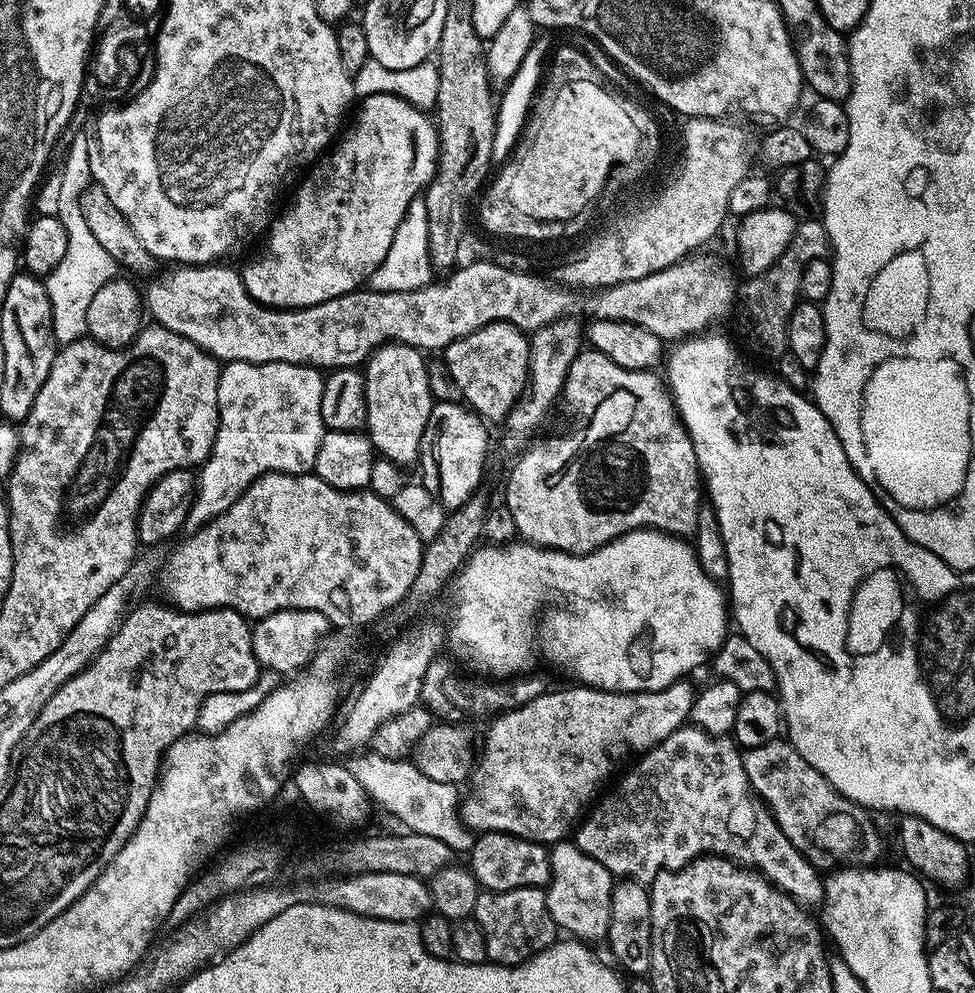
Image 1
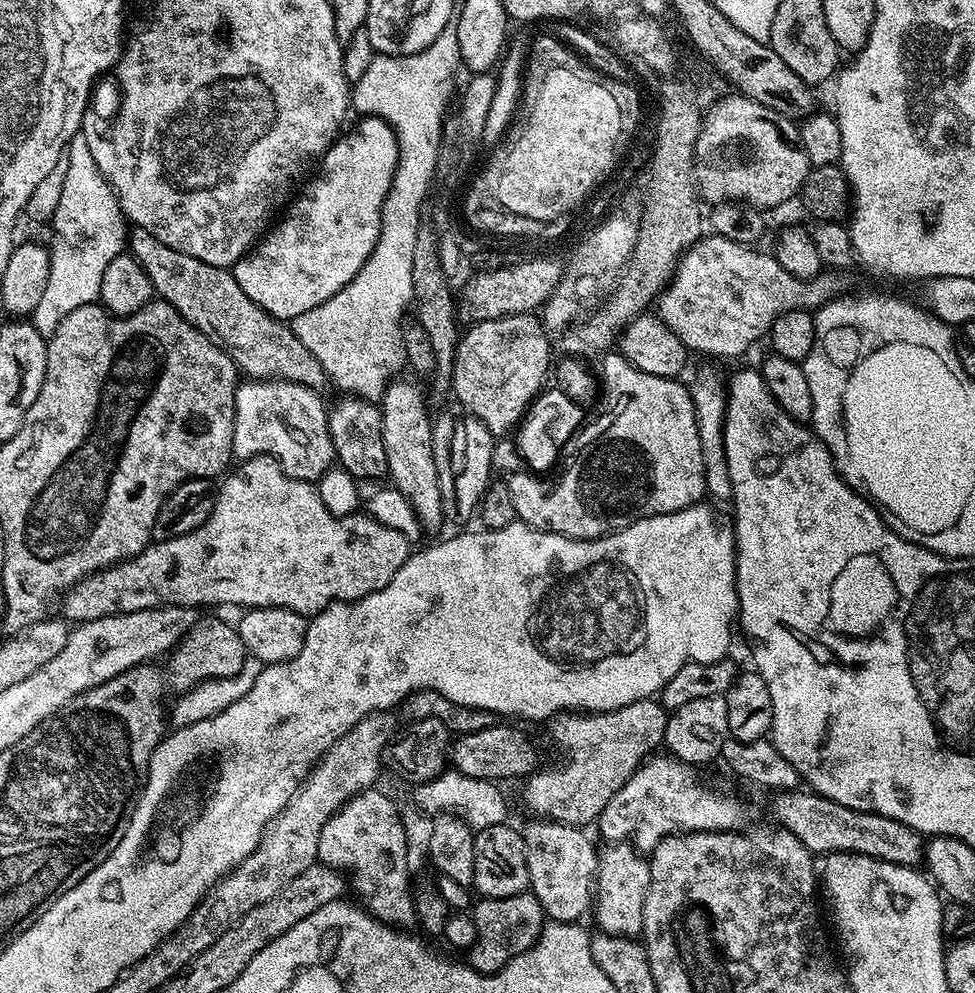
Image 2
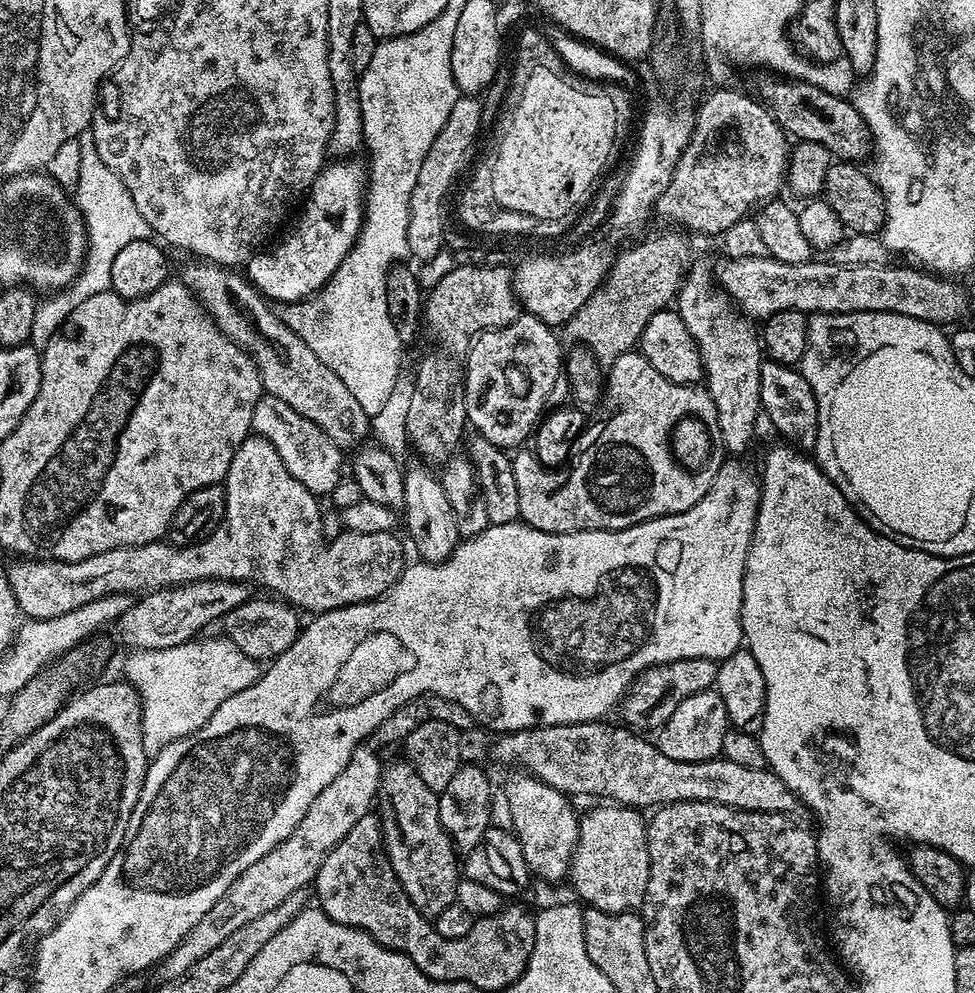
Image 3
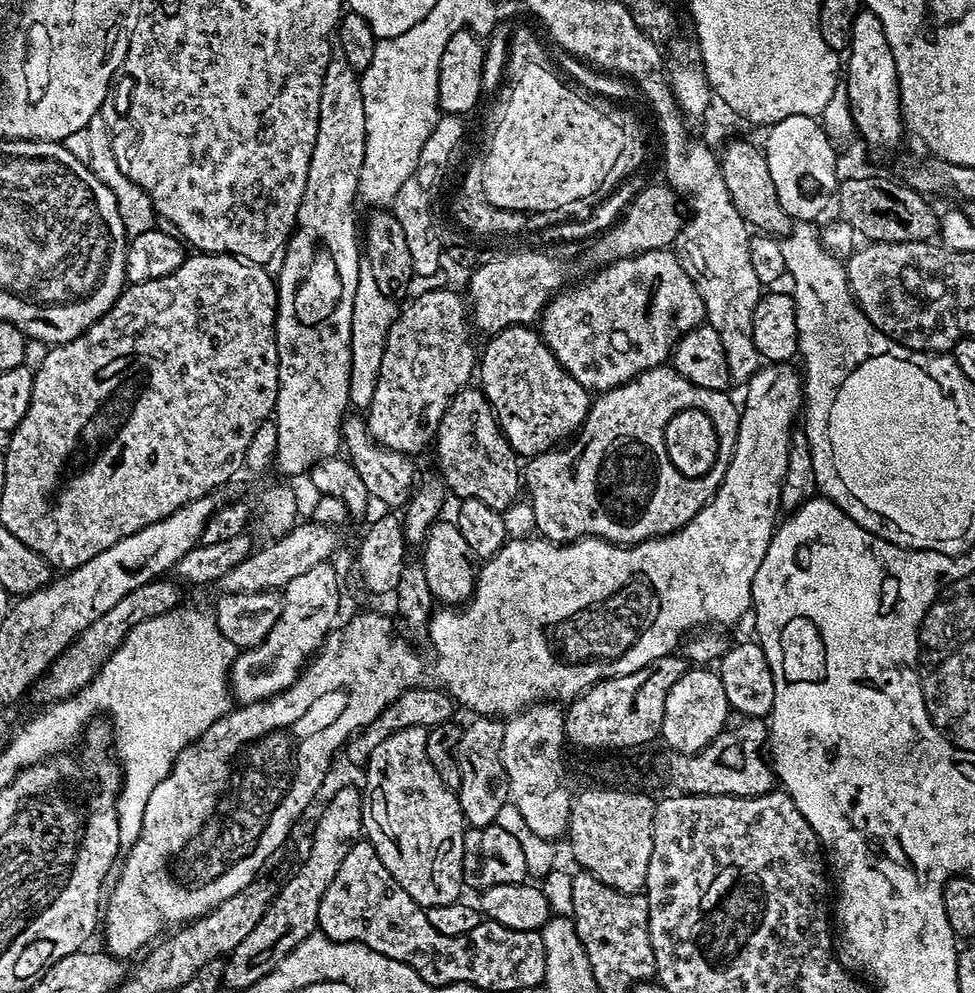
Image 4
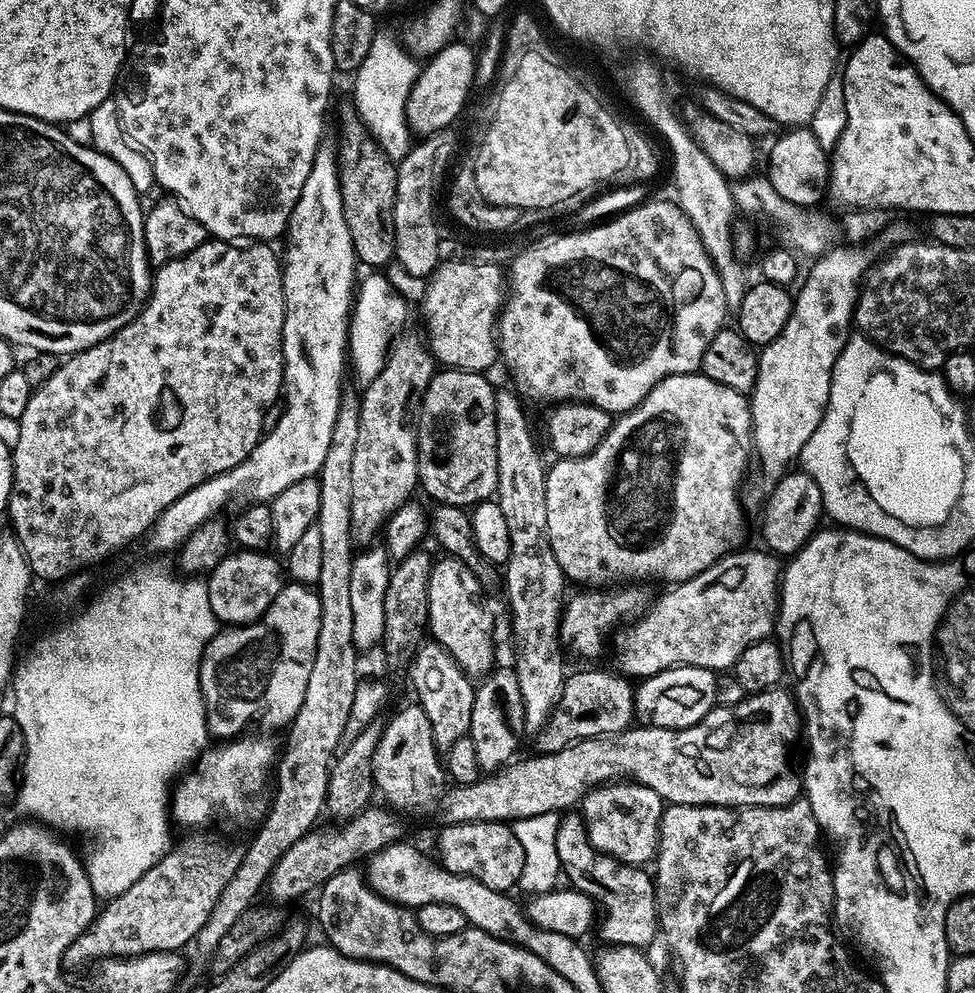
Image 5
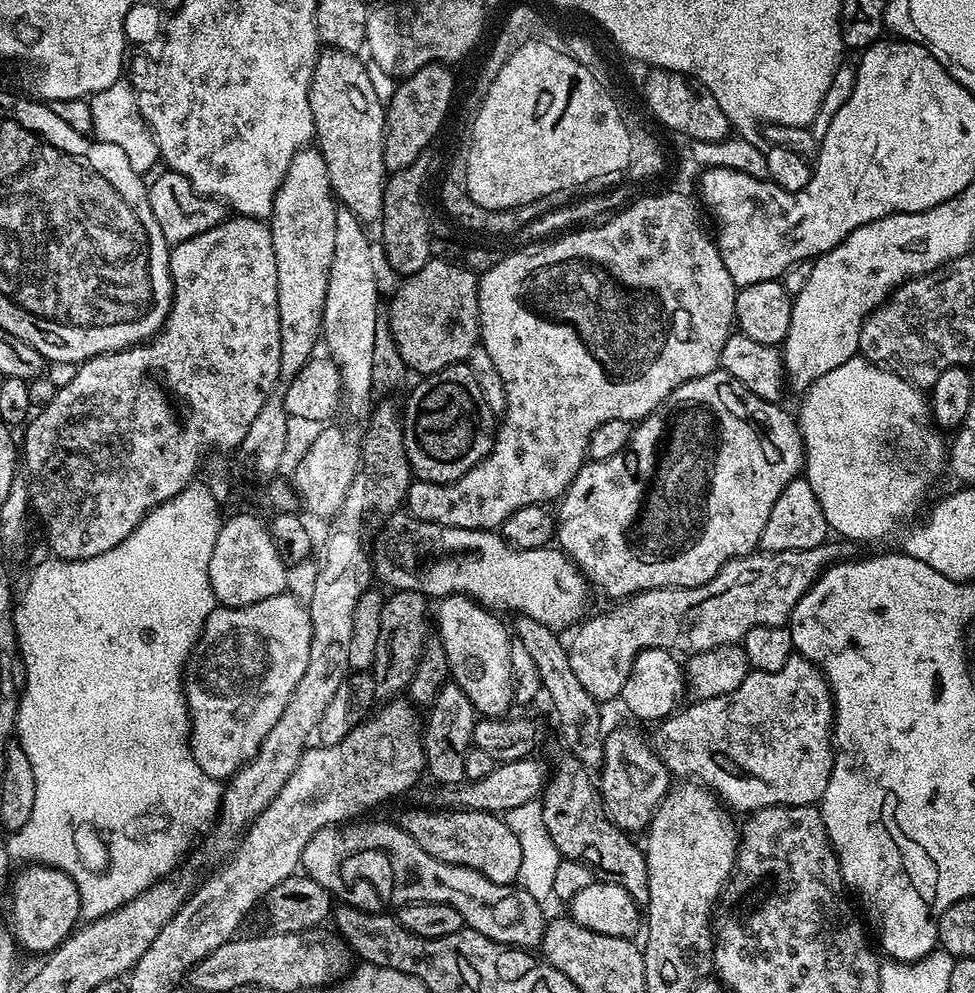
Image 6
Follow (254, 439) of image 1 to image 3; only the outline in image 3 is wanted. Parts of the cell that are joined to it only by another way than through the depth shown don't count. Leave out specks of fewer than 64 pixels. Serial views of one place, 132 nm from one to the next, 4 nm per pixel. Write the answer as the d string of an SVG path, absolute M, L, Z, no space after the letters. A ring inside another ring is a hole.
M267 394L261 395L260 401L254 406L254 418L252 419L252 432L255 435L266 438L274 450L278 450L278 458L294 474L306 490L310 490L317 498L327 497L338 486L342 475L340 469L340 455L342 449L327 437L326 433L297 410L292 410L286 402Z

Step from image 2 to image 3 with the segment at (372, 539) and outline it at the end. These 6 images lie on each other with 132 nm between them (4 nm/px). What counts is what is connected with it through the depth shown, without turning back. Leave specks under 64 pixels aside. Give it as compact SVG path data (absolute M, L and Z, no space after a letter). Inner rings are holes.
M255 434L246 437L242 446L238 446L222 483L226 494L226 510L222 522L205 540L199 540L197 544L136 544L132 548L106 550L78 562L13 559L13 564L9 563L7 569L17 609L29 620L45 620L58 618L58 614L70 614L70 610L78 610L78 606L86 606L86 602L106 598L106 594L115 592L150 593L160 588L175 588L178 584L193 584L195 580L243 580L269 588L273 597L287 602L297 610L305 608L308 614L319 614L351 604L365 604L367 600L379 600L395 586L396 579L404 572L404 548L400 545L396 532L358 534L344 530L339 536L326 542L324 522L318 515L318 508L316 512L318 498L310 490L306 490L306 486L302 486L302 482L298 482L294 474L290 474L290 470L286 470L282 458L278 458L278 450L274 450L274 446L266 442L266 438Z

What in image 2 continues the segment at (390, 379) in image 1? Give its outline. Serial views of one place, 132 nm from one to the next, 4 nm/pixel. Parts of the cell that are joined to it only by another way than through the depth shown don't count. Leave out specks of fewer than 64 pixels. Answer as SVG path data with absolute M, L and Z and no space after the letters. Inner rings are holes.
M393 379L384 391L382 401L382 442L386 446L386 462L391 483L414 506L421 529L436 528L445 523L442 508L442 490L438 490L438 466L434 466L432 449L433 417L428 417L424 396L416 384L408 380Z

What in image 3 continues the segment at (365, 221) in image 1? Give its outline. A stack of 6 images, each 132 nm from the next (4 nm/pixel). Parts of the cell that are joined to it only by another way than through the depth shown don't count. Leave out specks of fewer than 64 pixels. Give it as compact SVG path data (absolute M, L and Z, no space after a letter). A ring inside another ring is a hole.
M336 158L325 163L306 193L304 213L296 229L269 256L253 254L248 257L246 276L269 301L280 304L307 301L328 283L338 266L342 266L364 221L368 169L363 159L356 159L360 158Z

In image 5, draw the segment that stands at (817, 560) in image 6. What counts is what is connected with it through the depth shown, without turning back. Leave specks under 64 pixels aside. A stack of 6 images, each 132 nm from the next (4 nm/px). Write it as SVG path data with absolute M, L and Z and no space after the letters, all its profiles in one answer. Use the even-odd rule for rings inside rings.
M767 550L739 551L729 552L715 564L702 570L702 574L673 583L669 587L672 588L669 592L662 593L657 600L655 597L643 615L633 619L615 637L615 640L617 639L615 667L629 678L653 676L662 670L677 668L683 664L709 668L712 672L720 674L735 665L736 659L742 654L742 650L746 650L746 646L769 639L774 632L774 613L778 608L781 561Z

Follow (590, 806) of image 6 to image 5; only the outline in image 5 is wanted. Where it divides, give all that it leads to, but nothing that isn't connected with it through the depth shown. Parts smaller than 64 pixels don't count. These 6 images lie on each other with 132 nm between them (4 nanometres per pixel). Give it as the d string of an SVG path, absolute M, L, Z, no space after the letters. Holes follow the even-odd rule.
M576 810L560 816L556 845L560 871L568 876L568 884L589 896L602 913L598 932L600 928L605 945L617 944L644 950L647 944L658 940L660 908L656 905L656 882L651 871L634 864L623 864L598 851L590 842L583 815Z

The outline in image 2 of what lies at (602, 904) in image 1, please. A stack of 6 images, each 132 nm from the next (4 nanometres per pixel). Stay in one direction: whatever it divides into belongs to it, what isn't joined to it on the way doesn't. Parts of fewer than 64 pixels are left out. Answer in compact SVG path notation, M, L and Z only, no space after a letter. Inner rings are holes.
M532 818L529 824L522 828L524 845L526 846L526 862L530 870L530 891L536 895L538 902L544 907L545 913L552 920L579 921L584 911L594 904L594 885L596 882L596 866L598 863L598 848L588 841L587 831L571 824L562 824L551 818Z

